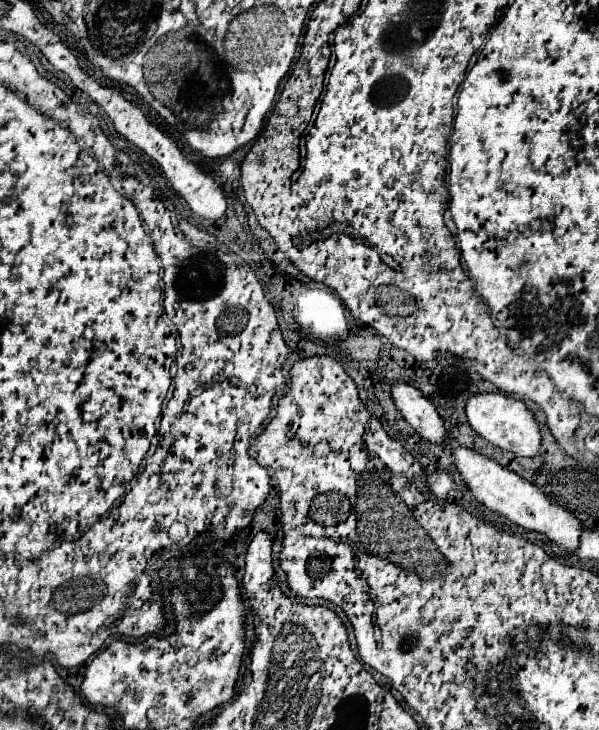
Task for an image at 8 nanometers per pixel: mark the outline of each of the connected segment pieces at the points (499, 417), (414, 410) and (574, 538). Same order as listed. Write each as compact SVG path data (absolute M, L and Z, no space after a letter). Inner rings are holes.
M476 393L468 397L464 411L472 429L486 441L494 443L496 447L512 451L520 457L534 457L538 453L540 449L538 423L520 399L514 399L512 395L504 393Z
M392 381L392 399L396 403L396 409L402 413L402 417L424 437L432 443L444 443L446 429L440 421L440 415L436 413L436 407L426 401L426 397L410 383L406 381Z
M468 447L452 449L452 463L458 469L458 473L460 473L464 485L468 487L468 491L472 493L472 497L480 505L484 505L488 511L502 515L502 517L508 517L512 523L518 523L520 527L542 531L548 539L552 539L560 547L574 551L574 547L578 545L578 539L580 539L582 523L566 509L550 503L542 495L542 491L536 489L532 483L528 483L526 479L522 479L514 471L508 471L506 467L498 465L496 461L484 457L476 449L468 449ZM564 537L566 537L566 541L564 541Z

